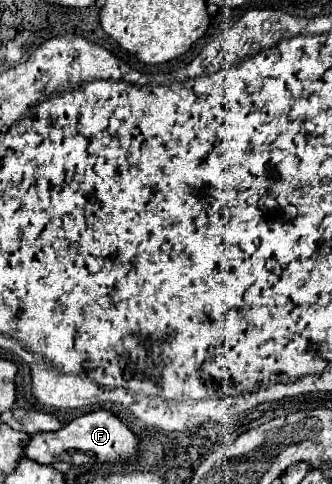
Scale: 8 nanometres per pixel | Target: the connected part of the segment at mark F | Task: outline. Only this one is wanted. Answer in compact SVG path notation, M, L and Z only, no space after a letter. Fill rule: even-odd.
M96 410L90 414L84 414L70 424L62 426L56 432L44 432L44 434L32 434L28 440L28 446L24 448L24 456L30 460L36 460L38 464L54 464L58 460L72 462L72 464L84 464L84 462L116 462L116 460L128 460L130 456L136 456L136 436L130 432L130 428L120 422L114 414L108 410ZM76 448L78 454L68 456L66 450Z

